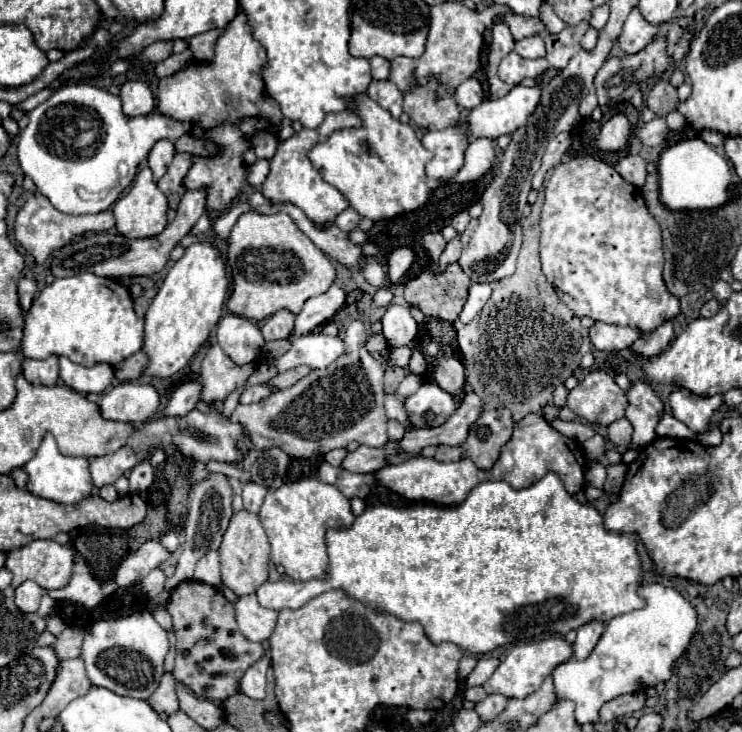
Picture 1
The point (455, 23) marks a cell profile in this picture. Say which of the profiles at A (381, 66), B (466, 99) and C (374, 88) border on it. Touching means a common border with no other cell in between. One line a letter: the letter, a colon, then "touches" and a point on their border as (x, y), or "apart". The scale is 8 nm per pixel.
A: touches (390, 70)
B: touches (463, 81)
C: touches (395, 85)

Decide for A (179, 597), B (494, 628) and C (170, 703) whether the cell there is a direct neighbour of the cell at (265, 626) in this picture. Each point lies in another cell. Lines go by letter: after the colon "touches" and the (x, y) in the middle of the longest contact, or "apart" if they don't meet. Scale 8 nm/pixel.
A: touches (239, 629)
B: touches (261, 604)
C: apart

